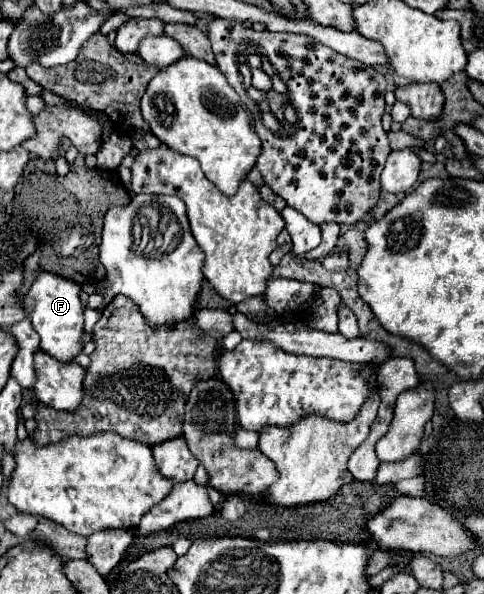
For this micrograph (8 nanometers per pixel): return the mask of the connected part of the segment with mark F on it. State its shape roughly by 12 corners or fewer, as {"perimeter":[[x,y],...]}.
{"perimeter":[[39,270],[23,308],[41,350],[81,352],[81,286]]}

